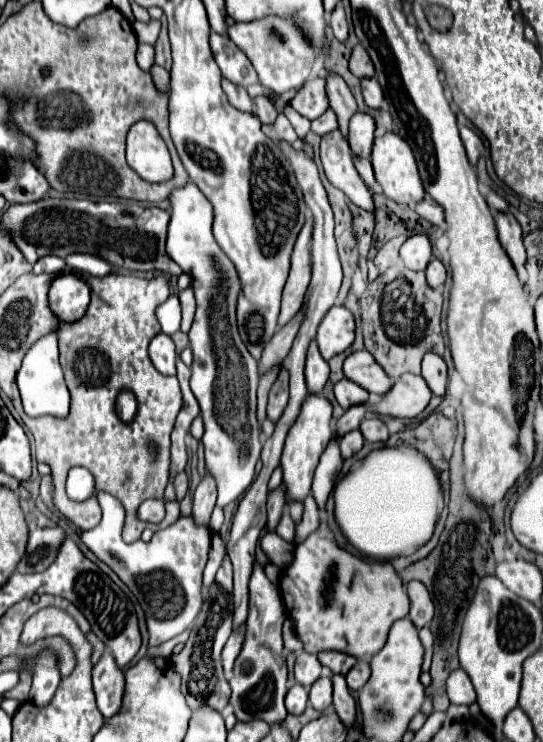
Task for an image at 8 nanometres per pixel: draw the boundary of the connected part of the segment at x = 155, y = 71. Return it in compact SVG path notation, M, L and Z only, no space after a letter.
M153 66L153 68L149 70L149 74L151 74L151 78L153 78L153 84L155 84L157 92L165 94L167 88L169 88L169 72L167 72L165 68L161 68L161 66Z

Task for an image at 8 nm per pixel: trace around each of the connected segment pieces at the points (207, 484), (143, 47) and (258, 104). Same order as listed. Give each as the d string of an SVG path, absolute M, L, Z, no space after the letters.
M205 474L195 490L195 496L193 496L193 518L197 520L197 524L209 524L209 516L215 508L215 498L217 498L217 492L215 492L217 484L213 480L213 476Z
M139 44L139 50L137 50L137 64L143 68L143 70L149 70L153 66L153 60L155 60L155 50L151 44Z
M255 96L255 98L253 98L253 108L255 108L255 114L259 112L261 122L265 122L265 124L275 122L277 112L275 112L273 104L271 104L267 98L263 98L263 96Z

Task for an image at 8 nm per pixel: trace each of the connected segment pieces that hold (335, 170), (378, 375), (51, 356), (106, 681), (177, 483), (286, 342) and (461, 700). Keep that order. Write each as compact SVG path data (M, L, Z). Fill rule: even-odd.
M329 132L321 138L321 162L325 174L333 186L343 190L351 202L367 212L375 212L373 194L365 182L361 182L359 172L353 166L351 150L341 132Z
M367 350L349 354L343 362L343 374L345 378L349 378L351 382L359 384L361 388L365 388L369 394L375 396L383 396L393 386L393 380L373 360L373 356L369 356Z
M49 332L41 336L25 354L23 366L17 372L17 384L23 400L23 410L29 416L57 416L65 418L69 414L69 390L63 380L63 372L59 366L59 350L57 350L57 334Z
M105 648L101 660L93 666L91 676L93 676L93 690L97 696L97 708L105 718L111 718L121 708L125 680L109 648Z
M179 472L173 480L173 486L175 486L175 494L177 494L177 500L181 500L187 492L187 486L189 486L189 478L185 472Z
M301 308L287 326L283 326L283 328L279 328L279 330L275 332L275 336L271 338L271 342L269 342L269 344L265 346L265 350L263 350L263 356L261 356L261 362L259 362L259 372L261 372L261 374L267 372L271 366L283 362L283 358L285 358L285 356L289 354L289 350L291 350L293 338L297 336L297 330L299 330L303 318L305 318L305 308Z
M457 668L453 670L453 674L449 674L449 680L447 680L447 694L449 694L449 700L451 704L473 704L475 702L475 690L473 690L473 684L467 676L467 672L463 668Z

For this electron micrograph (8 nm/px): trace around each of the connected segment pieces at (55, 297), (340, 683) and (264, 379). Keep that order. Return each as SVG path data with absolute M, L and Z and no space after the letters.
M59 274L49 288L49 308L59 322L79 320L90 303L91 291L87 282L75 274Z
M331 674L331 680L333 680L333 708L335 708L337 716L341 718L341 722L345 726L351 726L351 724L355 724L357 704L353 700L353 696L349 694L349 688L341 674Z
M281 366L273 368L273 372L269 372L269 376L261 376L261 380L259 380L259 392L257 392L257 398L259 398L259 402L257 402L257 418L259 418L259 420L265 420L265 418L267 418L267 416L265 416L267 394L269 394L269 390L271 390L273 382L277 380L277 372L279 372L279 370L281 370Z

